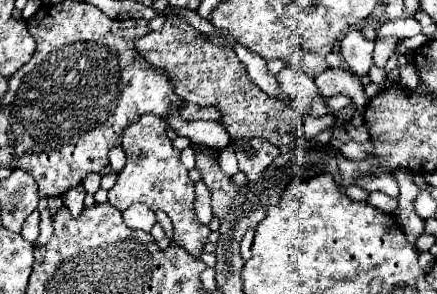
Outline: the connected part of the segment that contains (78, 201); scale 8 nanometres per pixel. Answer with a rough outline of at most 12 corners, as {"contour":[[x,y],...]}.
{"contour":[[81,185],[63,195],[73,217],[81,213],[85,189]]}

